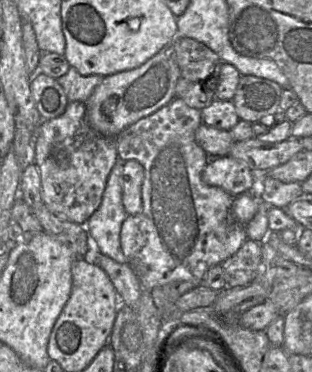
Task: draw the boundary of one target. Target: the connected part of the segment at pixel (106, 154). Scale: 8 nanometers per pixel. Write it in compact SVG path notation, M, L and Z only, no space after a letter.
M73 101L59 117L42 121L36 129L34 149L43 203L53 213L86 225L101 204L107 179L118 159L115 138L94 131L86 118L85 103Z

